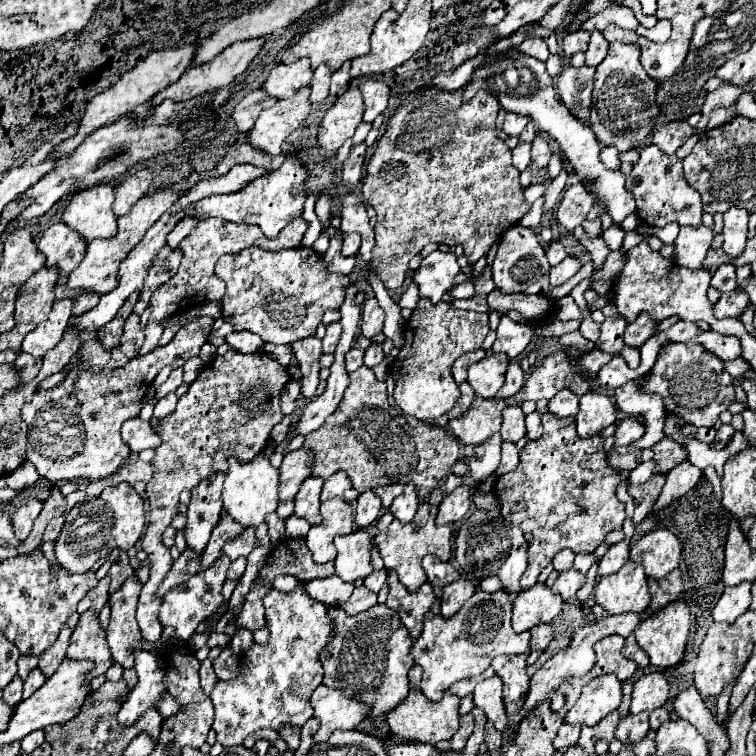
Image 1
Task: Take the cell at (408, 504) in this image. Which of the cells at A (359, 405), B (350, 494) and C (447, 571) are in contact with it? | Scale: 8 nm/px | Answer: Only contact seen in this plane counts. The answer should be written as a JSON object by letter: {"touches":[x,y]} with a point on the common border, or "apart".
{"A":{"touches":[415,489]},"B":"apart","C":"apart"}

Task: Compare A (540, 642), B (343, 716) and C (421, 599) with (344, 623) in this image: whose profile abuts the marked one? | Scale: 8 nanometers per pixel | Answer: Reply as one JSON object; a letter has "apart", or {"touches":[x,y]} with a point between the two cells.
{"A":"apart","B":{"touches":[349,695]},"C":{"touches":[400,621]}}

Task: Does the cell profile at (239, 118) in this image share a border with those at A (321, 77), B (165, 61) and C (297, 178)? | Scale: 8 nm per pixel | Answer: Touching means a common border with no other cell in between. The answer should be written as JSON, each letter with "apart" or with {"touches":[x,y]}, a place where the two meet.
{"A":"apart","B":"apart","C":"apart"}

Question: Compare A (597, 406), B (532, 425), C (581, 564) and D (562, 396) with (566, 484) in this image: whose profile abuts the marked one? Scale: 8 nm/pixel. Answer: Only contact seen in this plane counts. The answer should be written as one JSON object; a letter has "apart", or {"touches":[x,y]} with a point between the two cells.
{"A":{"touches":[582,436]},"B":{"touches":[542,429]},"C":{"touches":[583,553]},"D":{"touches":[561,417]}}

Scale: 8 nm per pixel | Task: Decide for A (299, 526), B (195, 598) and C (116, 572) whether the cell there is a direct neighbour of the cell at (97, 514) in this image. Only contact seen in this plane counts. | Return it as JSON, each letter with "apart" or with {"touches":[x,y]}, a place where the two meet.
{"A":"apart","B":"apart","C":{"touches":[115,548]}}

